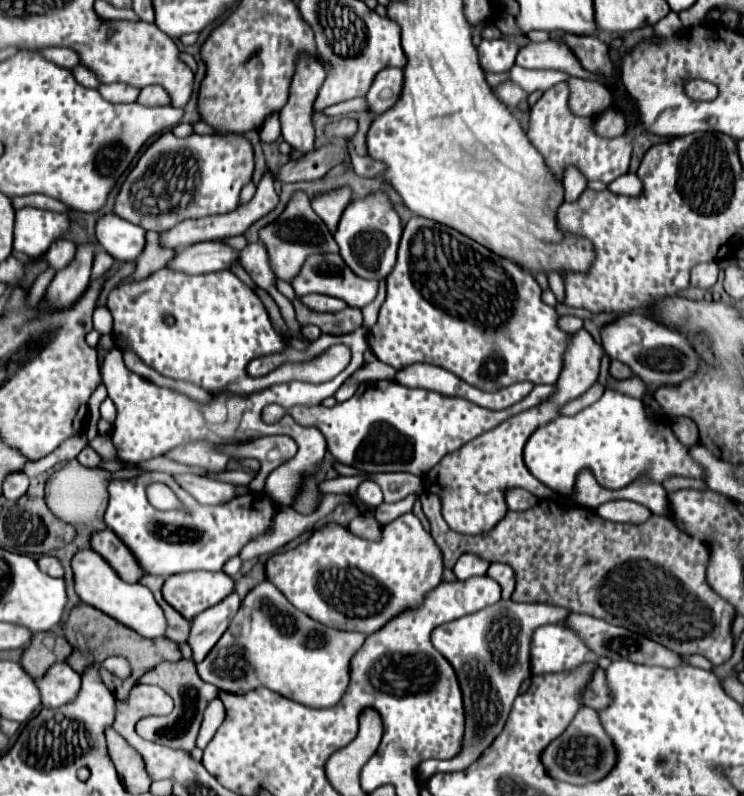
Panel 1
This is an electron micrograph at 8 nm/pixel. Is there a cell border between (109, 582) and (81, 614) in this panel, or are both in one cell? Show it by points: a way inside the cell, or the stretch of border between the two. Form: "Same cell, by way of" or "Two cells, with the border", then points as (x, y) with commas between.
Two cells, with the border (81, 602), (92, 605), (92, 607), (103, 611), (106, 615), (111, 615), (120, 623), (137, 631), (145, 638)

